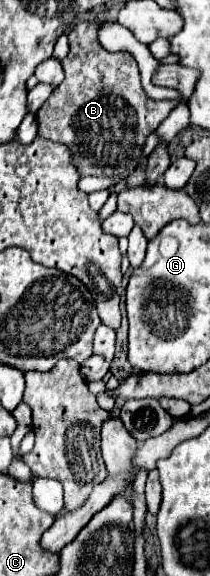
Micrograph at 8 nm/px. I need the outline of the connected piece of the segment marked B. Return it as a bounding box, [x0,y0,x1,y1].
[38,21,178,175]

